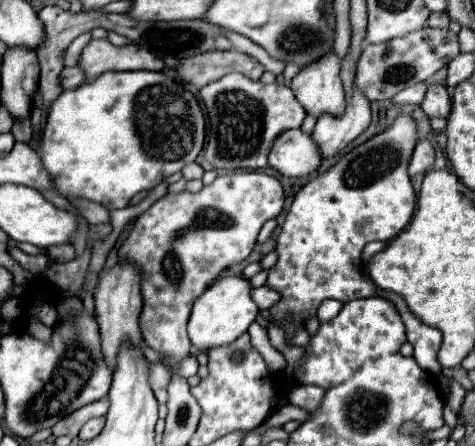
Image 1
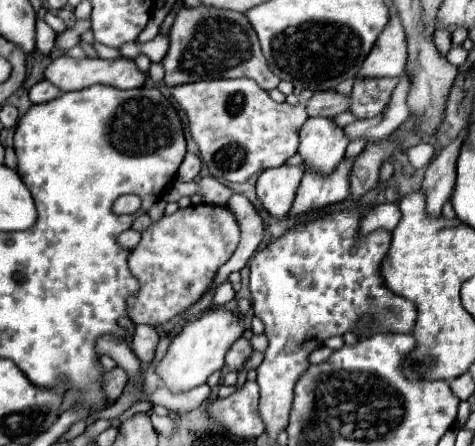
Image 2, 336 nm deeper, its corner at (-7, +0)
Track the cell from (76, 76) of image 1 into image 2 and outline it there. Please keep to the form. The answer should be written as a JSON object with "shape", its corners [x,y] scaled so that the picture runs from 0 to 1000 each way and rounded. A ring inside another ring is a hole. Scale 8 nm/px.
{"shape":[[[88,179],[88,184],[80,184],[80,188],[72,188],[67,197],[63,197],[63,224],[67,224],[67,233],[88,233],[88,229],[105,229],[105,224],[114,224],[114,220],[122,220],[131,206],[126,206],[126,197],[118,197],[109,184],[101,184],[101,179]]]}

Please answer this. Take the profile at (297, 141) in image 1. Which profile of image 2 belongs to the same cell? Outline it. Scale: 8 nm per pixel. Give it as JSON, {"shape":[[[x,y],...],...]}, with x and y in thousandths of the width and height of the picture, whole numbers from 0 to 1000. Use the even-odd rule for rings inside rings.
{"shape":[[[585,372],[564,377],[547,390],[539,408],[539,435],[552,462],[581,489],[598,489],[623,444],[623,426],[632,413],[640,381],[632,372]]]}

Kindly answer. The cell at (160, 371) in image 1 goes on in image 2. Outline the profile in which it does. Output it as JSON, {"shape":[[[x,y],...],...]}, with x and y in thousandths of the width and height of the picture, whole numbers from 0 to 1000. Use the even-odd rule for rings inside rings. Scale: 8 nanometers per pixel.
{"shape":[[[286,731],[282,758],[278,758],[278,789],[299,807],[299,812],[320,812],[333,776],[333,749],[320,731]]]}

